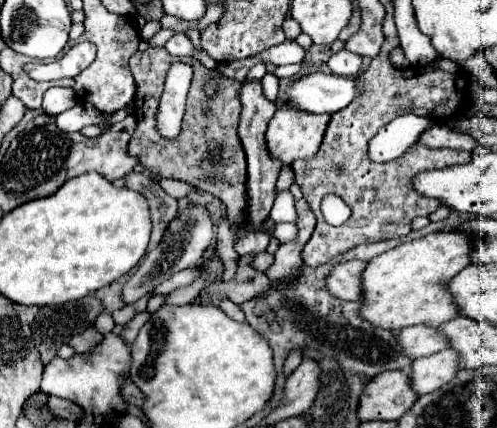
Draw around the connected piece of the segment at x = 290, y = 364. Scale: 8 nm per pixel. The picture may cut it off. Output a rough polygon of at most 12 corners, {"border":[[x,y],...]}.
{"border":[[294,349],[286,357],[284,373],[290,373],[300,365],[302,351]]}

